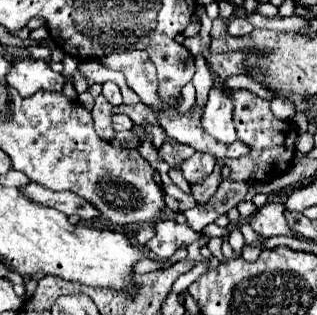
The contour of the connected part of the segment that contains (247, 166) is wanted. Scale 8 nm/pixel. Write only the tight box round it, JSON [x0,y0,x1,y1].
[190,91,298,205]

